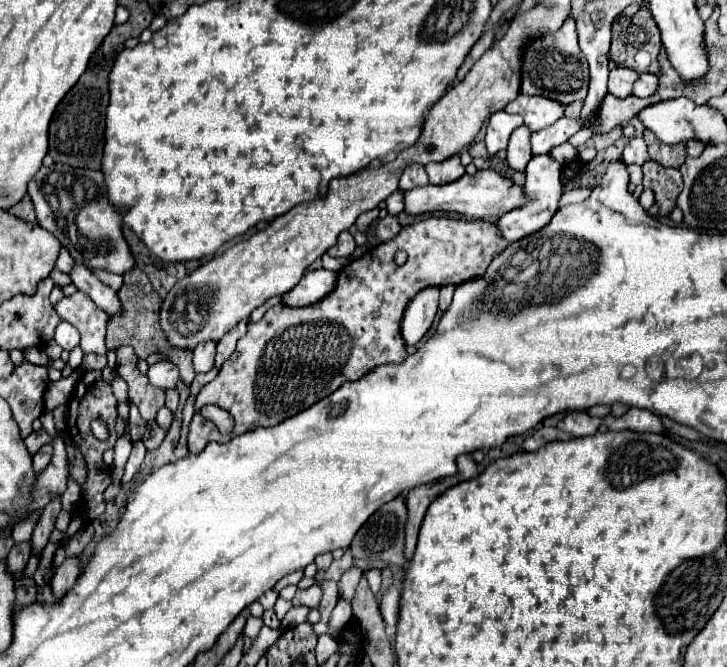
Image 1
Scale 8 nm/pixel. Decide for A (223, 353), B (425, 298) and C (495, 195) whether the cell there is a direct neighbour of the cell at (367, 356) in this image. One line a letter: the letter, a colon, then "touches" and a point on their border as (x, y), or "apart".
A: touches (235, 347)
B: touches (404, 310)
C: touches (480, 218)

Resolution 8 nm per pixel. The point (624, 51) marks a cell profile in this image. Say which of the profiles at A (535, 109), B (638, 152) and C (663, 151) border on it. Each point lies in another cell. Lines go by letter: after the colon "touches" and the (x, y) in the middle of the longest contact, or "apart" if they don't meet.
A: apart
B: apart
C: apart

